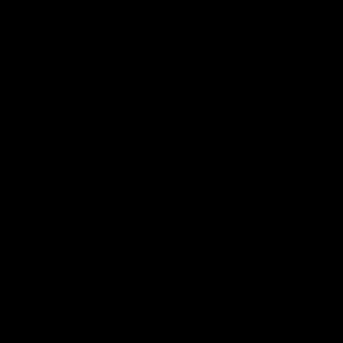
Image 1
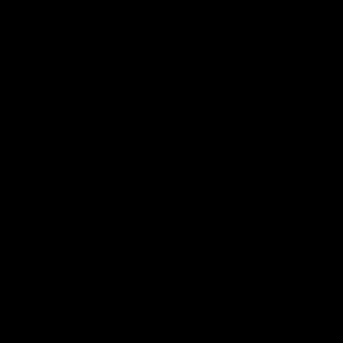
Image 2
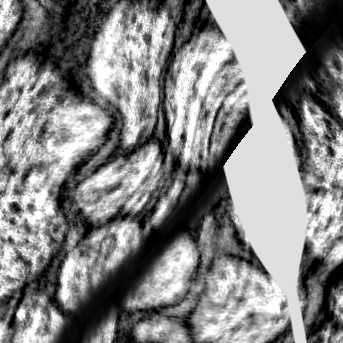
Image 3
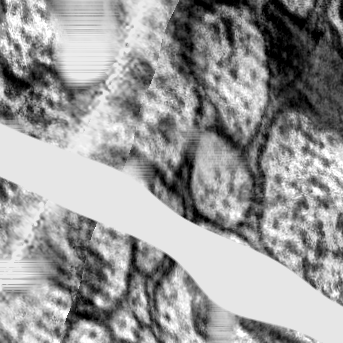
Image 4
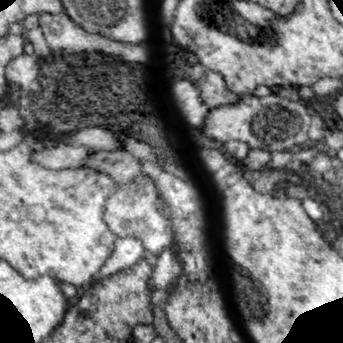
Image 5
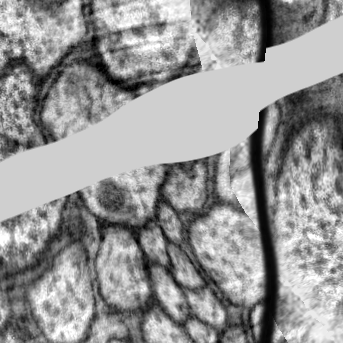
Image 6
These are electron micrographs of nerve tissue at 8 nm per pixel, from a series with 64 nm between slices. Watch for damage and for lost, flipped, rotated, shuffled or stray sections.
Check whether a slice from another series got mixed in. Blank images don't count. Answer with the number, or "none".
5

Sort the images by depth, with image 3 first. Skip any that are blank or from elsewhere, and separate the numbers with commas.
3, 6, 4

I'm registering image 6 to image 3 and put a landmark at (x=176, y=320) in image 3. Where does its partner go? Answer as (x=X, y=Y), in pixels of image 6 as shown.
(x=99, y=307)

